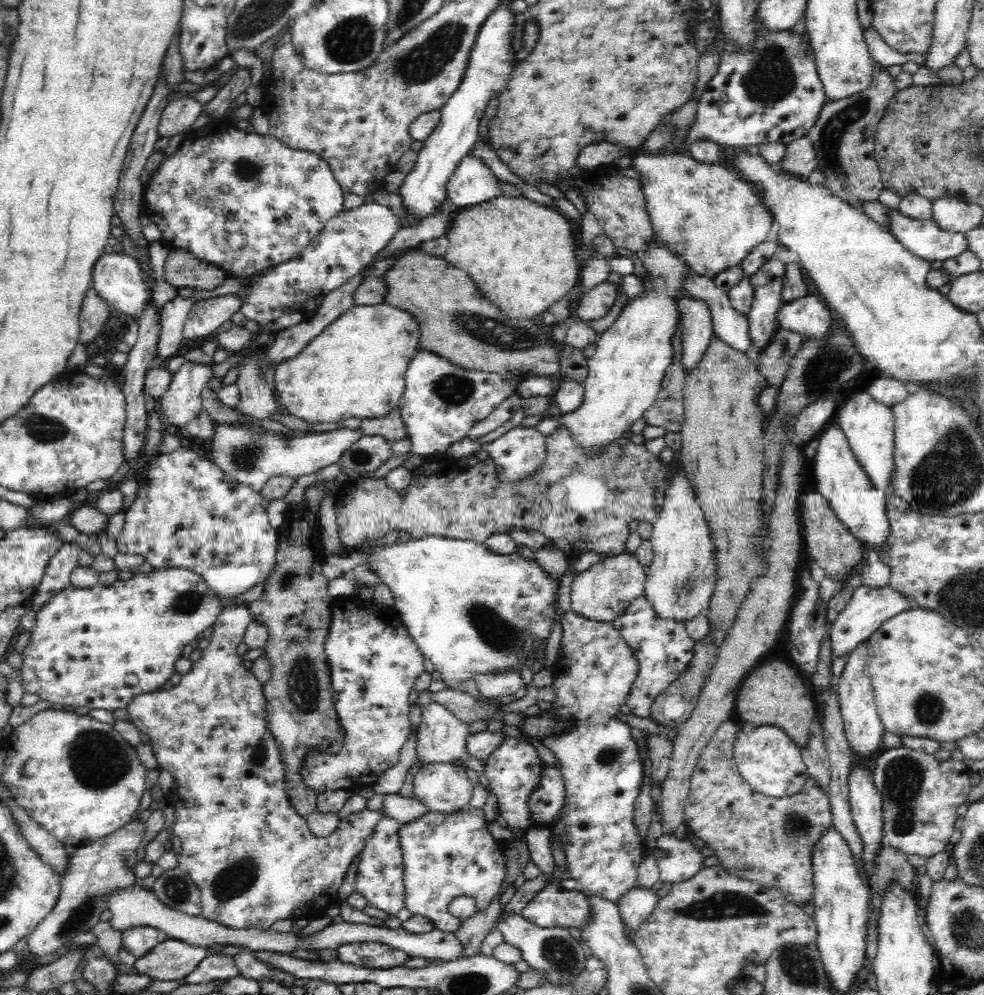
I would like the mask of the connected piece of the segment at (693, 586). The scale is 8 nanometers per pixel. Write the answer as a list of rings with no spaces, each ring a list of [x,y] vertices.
[[[681,468],[668,482],[661,492],[658,509],[651,518],[653,531],[649,541],[653,544],[654,556],[650,566],[646,568],[645,592],[647,601],[652,604],[656,614],[664,619],[674,619],[674,622],[686,622],[708,609],[708,602],[717,582],[715,546],[712,545],[711,534],[708,533],[707,522],[700,503],[686,479]]]

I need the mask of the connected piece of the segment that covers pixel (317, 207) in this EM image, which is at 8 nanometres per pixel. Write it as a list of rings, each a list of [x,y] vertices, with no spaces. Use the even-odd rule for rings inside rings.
[[[212,120],[203,127],[196,130],[189,130],[182,137],[178,138],[173,147],[167,153],[160,166],[151,175],[147,181],[146,189],[142,196],[142,212],[150,217],[150,220],[158,226],[164,244],[170,249],[186,249],[192,253],[194,257],[212,263],[217,267],[224,269],[228,276],[239,279],[248,279],[260,270],[270,268],[270,266],[278,266],[280,263],[286,262],[288,259],[294,258],[300,251],[308,246],[308,243],[324,228],[324,225],[334,216],[338,215],[343,209],[344,191],[340,188],[339,182],[336,181],[328,163],[320,158],[320,155],[305,151],[304,149],[292,149],[292,146],[270,136],[258,136],[258,134],[246,134],[243,130],[236,128],[226,128],[223,120],[216,120],[216,124],[212,124]],[[232,234],[244,234],[246,236],[246,246],[238,250],[232,249],[230,244],[230,236]]]

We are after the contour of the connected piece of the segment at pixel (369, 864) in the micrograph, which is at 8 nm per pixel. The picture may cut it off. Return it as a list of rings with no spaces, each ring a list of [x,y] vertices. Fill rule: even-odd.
[[[380,817],[380,822],[374,827],[364,849],[359,853],[357,873],[355,876],[355,891],[364,895],[368,906],[396,917],[405,906],[404,856],[400,847],[399,830],[402,827],[396,820]]]

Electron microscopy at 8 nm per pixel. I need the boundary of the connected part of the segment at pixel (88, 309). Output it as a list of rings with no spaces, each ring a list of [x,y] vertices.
[[[90,286],[86,291],[85,298],[81,303],[80,322],[80,343],[92,343],[102,333],[105,324],[110,318],[112,308],[100,299],[97,290]]]

